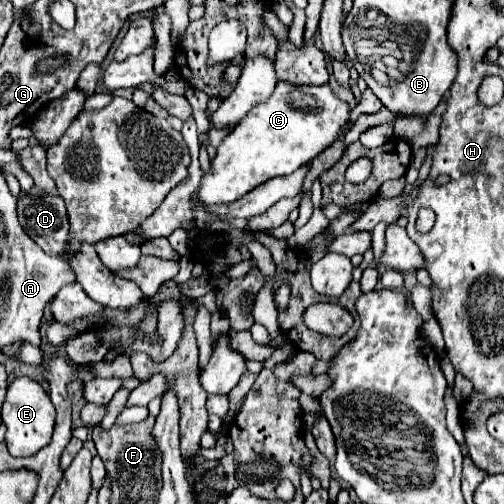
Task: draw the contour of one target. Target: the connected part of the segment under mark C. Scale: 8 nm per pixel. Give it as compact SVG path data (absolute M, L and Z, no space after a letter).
M278 82L272 96L264 104L252 108L218 146L212 168L202 178L198 190L200 202L206 206L230 204L270 178L292 174L330 148L348 122L350 108L332 92L330 84L296 86Z

